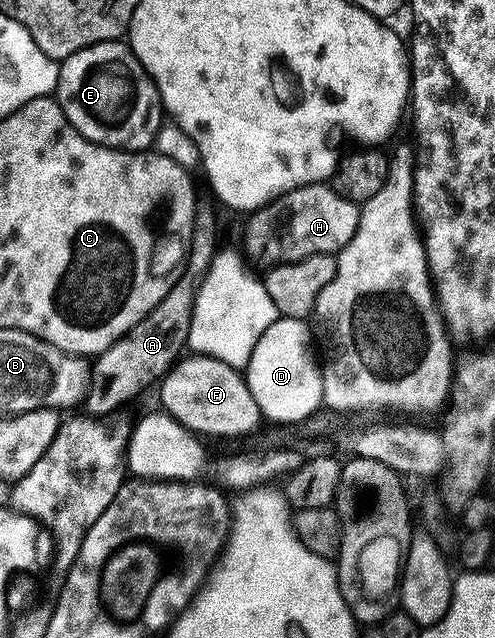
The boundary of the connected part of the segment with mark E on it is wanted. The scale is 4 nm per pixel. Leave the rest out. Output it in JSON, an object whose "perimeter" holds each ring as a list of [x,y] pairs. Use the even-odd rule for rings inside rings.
{"perimeter":[[[122,40],[97,43],[66,57],[59,65],[57,100],[69,123],[81,136],[107,149],[126,149],[128,153],[150,150],[155,144],[160,125],[165,121],[165,110],[159,100],[159,88],[136,59],[130,44]]]}

